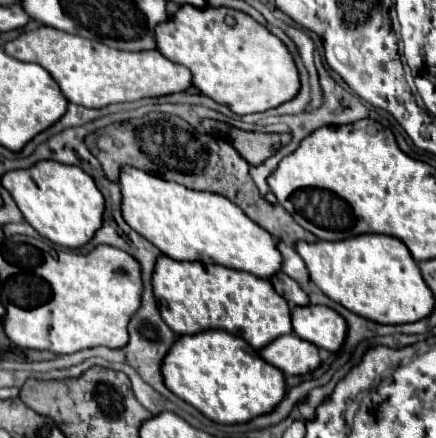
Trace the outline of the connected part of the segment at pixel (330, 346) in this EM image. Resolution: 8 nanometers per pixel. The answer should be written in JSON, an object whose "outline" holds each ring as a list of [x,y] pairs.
{"outline":[[[324,305],[292,307],[294,333],[326,351],[338,351],[346,337],[346,321]]]}

